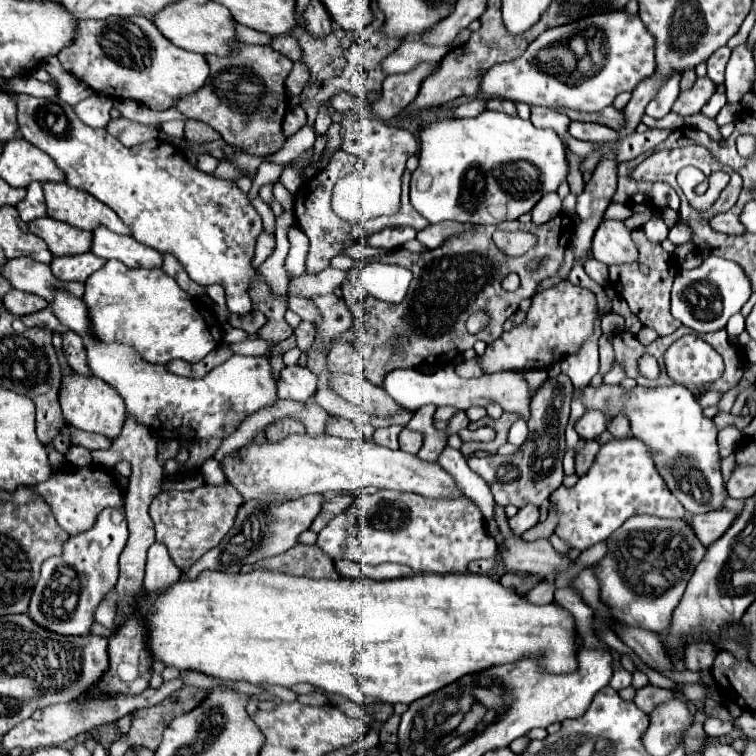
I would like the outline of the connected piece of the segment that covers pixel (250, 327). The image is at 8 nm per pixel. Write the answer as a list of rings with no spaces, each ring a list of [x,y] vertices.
[[[254,310],[245,316],[241,316],[241,329],[251,335],[257,333],[266,322],[266,316],[260,311]]]

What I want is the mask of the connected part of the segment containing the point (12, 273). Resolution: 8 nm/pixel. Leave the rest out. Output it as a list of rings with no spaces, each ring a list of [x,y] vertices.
[[[14,258],[6,260],[2,266],[2,276],[16,290],[24,290],[36,296],[52,300],[52,288],[60,282],[52,276],[48,264],[40,264],[32,258]]]

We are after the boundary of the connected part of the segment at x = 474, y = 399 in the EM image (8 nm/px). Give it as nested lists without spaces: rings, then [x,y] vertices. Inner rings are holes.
[[[444,366],[436,370],[434,374],[420,374],[414,368],[398,368],[386,374],[382,388],[388,392],[390,398],[394,398],[400,406],[416,412],[424,404],[434,406],[454,406],[456,410],[468,410],[470,406],[486,406],[490,402],[498,402],[504,412],[518,412],[522,419],[530,418],[530,390],[526,380],[516,372],[496,372],[496,374],[484,374],[476,380],[464,380],[458,378],[452,366]]]

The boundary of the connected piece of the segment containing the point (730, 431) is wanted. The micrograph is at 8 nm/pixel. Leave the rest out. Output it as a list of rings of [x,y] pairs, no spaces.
[[[724,428],[718,432],[718,448],[720,448],[720,458],[728,458],[738,442],[742,440],[742,432],[736,430],[736,428]]]

